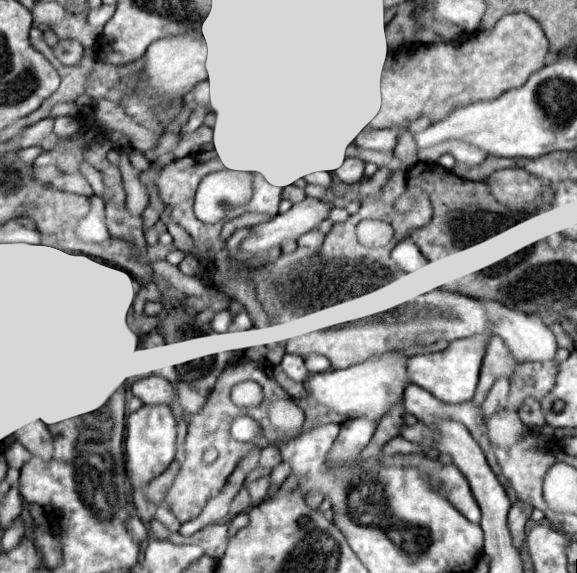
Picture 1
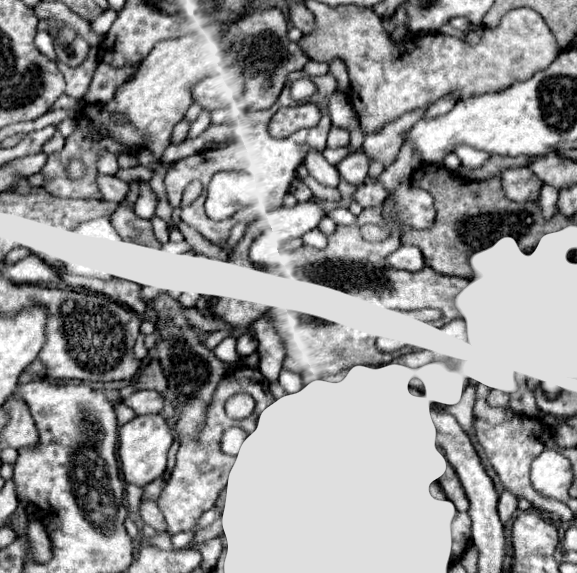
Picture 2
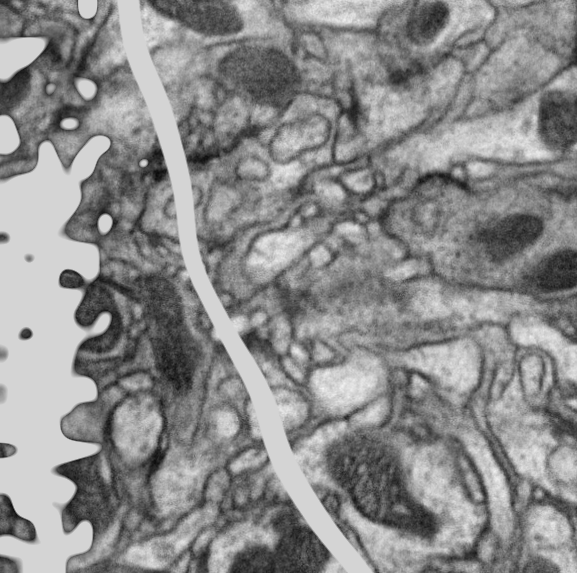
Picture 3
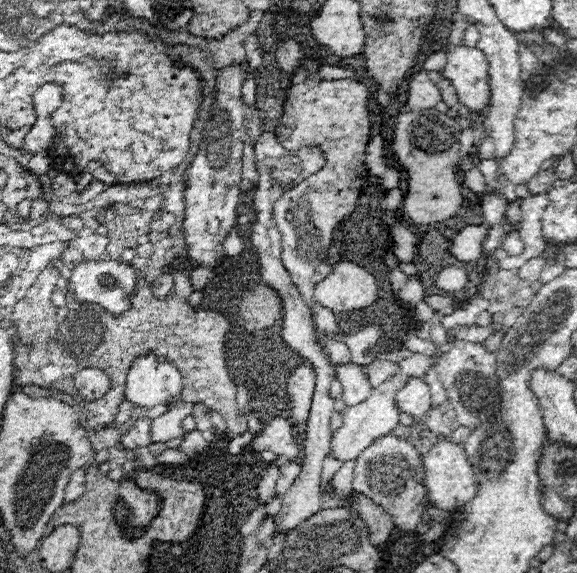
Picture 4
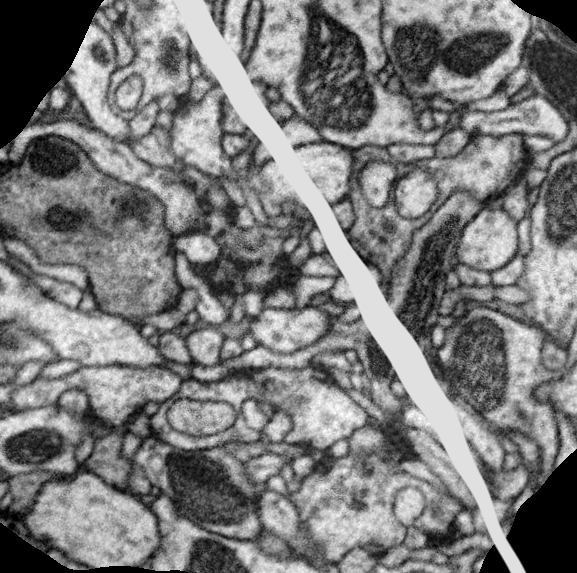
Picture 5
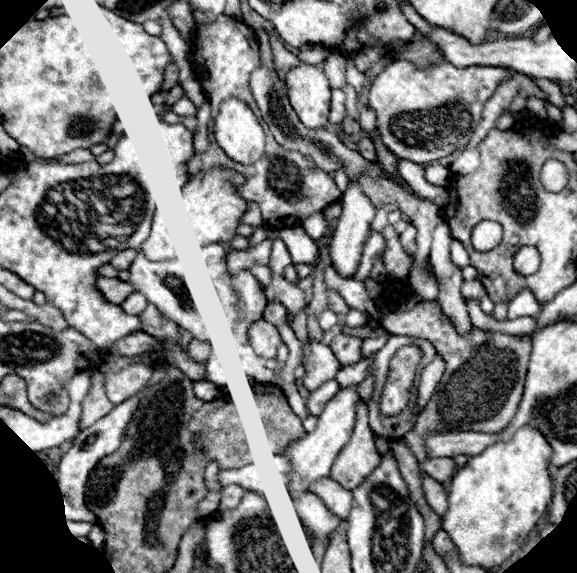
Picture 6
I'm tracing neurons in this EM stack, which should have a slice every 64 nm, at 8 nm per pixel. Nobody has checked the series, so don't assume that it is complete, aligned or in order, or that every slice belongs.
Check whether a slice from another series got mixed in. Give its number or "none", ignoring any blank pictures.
4

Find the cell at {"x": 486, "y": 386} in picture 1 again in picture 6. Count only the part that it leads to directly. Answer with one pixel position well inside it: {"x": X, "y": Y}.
{"x": 126, "y": 377}

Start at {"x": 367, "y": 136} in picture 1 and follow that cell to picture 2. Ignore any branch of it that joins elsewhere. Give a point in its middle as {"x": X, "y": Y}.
{"x": 385, "y": 147}

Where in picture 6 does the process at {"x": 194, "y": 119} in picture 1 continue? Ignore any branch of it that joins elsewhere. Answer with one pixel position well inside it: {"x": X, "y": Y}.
{"x": 474, "y": 289}

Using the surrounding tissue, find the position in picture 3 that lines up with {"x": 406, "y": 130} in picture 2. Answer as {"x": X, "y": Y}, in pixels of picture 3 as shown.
{"x": 411, "y": 144}

